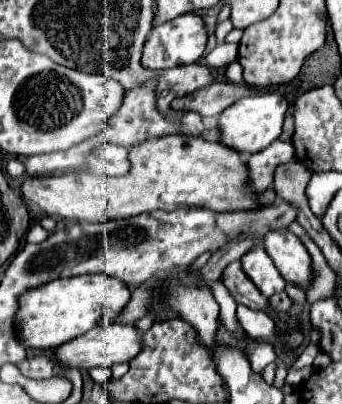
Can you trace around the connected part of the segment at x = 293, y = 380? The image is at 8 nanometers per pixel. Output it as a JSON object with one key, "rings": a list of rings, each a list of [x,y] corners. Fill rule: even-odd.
{"rings":[[[305,367],[304,370],[289,370],[285,378],[285,385],[296,386],[300,385],[303,380],[306,382],[313,372],[313,367]]]}

